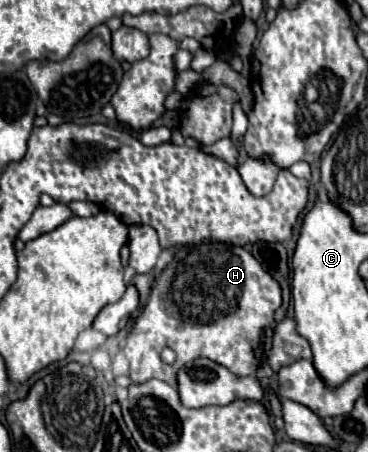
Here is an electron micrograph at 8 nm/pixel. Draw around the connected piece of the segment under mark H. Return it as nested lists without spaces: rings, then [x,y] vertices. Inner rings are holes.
[[[201,242],[193,246],[183,246],[175,252],[171,264],[155,278],[149,300],[143,306],[139,318],[133,324],[131,334],[125,340],[123,352],[131,364],[129,378],[135,384],[143,384],[151,378],[159,378],[175,386],[177,370],[195,358],[209,358],[237,376],[253,376],[263,360],[261,352],[261,332],[273,322],[275,310],[281,306],[281,288],[269,272],[265,272],[259,262],[241,246],[221,244],[221,242]],[[163,348],[173,348],[177,354],[175,364],[165,364],[161,360]]]

